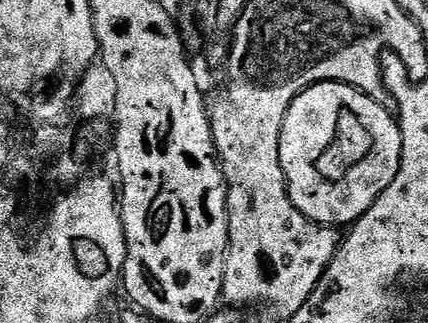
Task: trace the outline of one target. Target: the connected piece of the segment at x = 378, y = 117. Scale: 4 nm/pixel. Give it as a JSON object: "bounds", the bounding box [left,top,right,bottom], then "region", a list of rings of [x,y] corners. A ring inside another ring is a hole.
{"bounds":[279,81,401,228],"region":[[[336,81],[312,84],[300,94],[289,106],[287,116],[283,120],[282,134],[279,136],[279,160],[282,162],[283,174],[287,180],[291,201],[294,202],[296,209],[306,215],[306,218],[310,218],[316,224],[328,227],[344,228],[354,224],[378,200],[381,194],[385,192],[386,187],[390,186],[394,182],[394,178],[397,177],[398,170],[401,168],[401,152],[401,130],[397,117],[388,108],[374,102],[372,96],[368,96],[348,84]]]}

